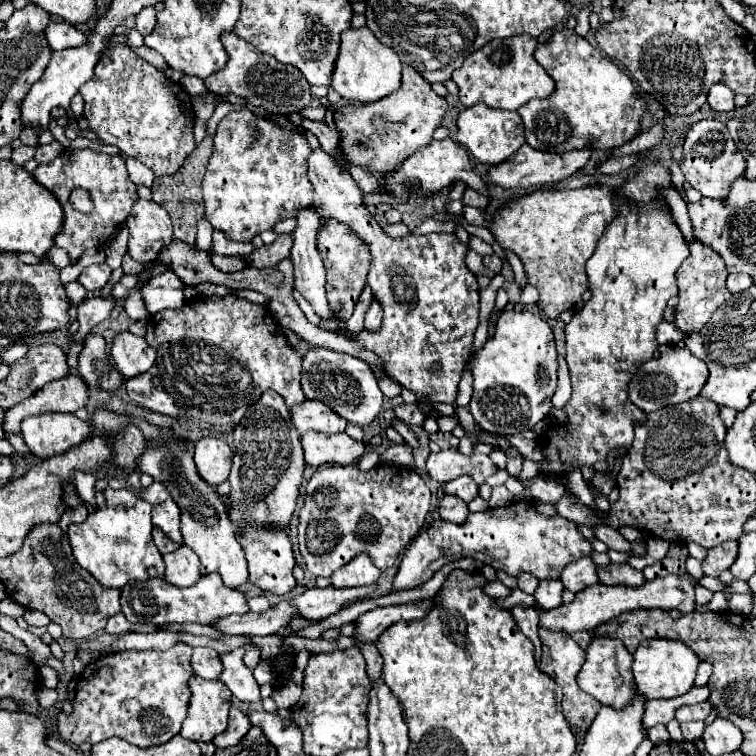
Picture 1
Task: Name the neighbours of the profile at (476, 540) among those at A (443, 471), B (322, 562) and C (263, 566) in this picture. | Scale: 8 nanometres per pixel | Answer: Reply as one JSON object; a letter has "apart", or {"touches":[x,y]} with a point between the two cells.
{"A":"apart","B":{"touches":[410,542]},"C":"apart"}

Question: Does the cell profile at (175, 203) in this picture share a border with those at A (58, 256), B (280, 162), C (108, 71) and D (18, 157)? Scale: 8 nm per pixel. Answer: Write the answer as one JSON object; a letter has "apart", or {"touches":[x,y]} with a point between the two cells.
{"A":"apart","B":{"touches":[203,176]},"C":{"touches":[179,166]},"D":"apart"}

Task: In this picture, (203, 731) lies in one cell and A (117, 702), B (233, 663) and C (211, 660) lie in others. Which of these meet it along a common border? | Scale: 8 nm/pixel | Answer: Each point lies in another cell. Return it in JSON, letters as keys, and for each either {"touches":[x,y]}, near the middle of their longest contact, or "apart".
{"A":{"touches":[187,704]},"B":{"touches":[227,687]},"C":{"touches":[205,678]}}

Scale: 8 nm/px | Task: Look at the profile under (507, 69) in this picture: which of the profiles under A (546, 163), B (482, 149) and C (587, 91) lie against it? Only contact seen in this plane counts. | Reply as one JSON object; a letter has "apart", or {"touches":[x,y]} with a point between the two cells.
{"A":"apart","B":{"touches":[490,107]},"C":{"touches":[548,76]}}

